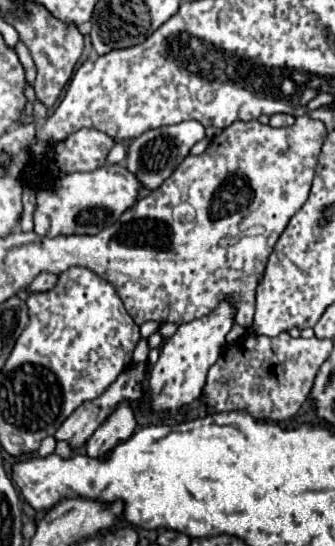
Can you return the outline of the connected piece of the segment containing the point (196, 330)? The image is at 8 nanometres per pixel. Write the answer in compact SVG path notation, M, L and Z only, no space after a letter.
M221 300L219 306L211 314L199 320L181 324L179 330L171 338L165 340L161 348L161 356L149 372L151 406L155 412L161 412L161 410L175 412L181 406L187 406L201 396L209 368L223 354L223 348L227 344L225 336L235 324L235 312L237 308L229 300Z

